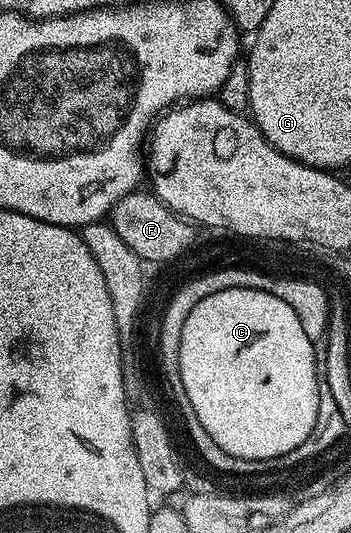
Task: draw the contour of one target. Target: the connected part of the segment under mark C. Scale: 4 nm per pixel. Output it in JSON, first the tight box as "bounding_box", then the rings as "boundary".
{"bounding_box":[181,293,318,460],"boundary":[[[217,293],[210,301],[202,301],[198,309],[192,311],[190,321],[184,326],[182,336],[182,378],[181,392],[188,395],[188,403],[192,403],[192,411],[196,411],[196,419],[200,419],[200,427],[212,435],[212,443],[220,447],[220,451],[228,451],[228,455],[248,460],[268,460],[286,456],[308,439],[316,426],[318,393],[314,377],[310,377],[310,345],[306,345],[306,337],[302,337],[302,328],[294,321],[294,313],[282,305],[282,301],[274,301],[274,297],[262,297],[262,293]]]}

